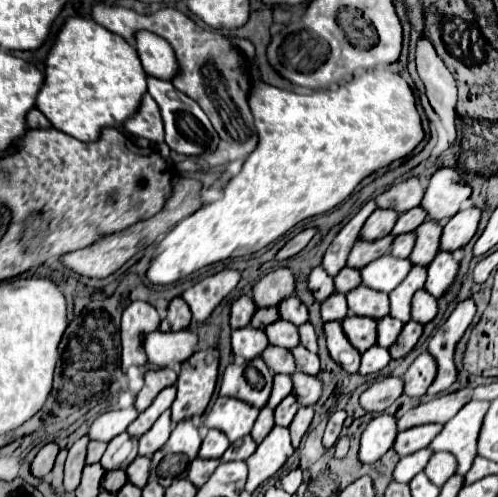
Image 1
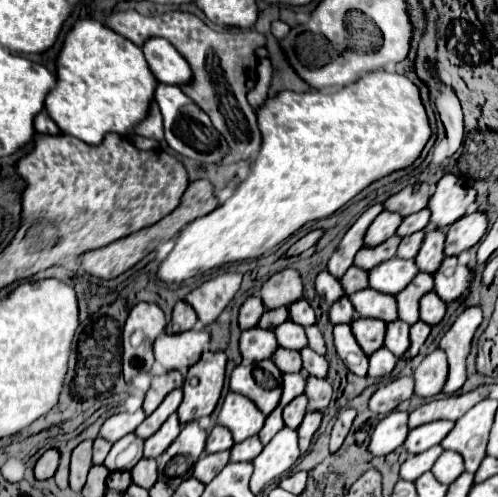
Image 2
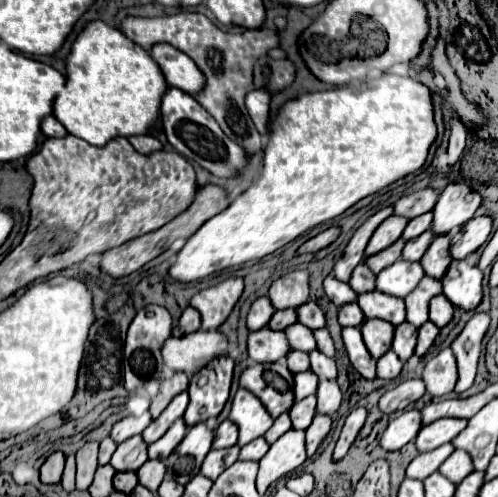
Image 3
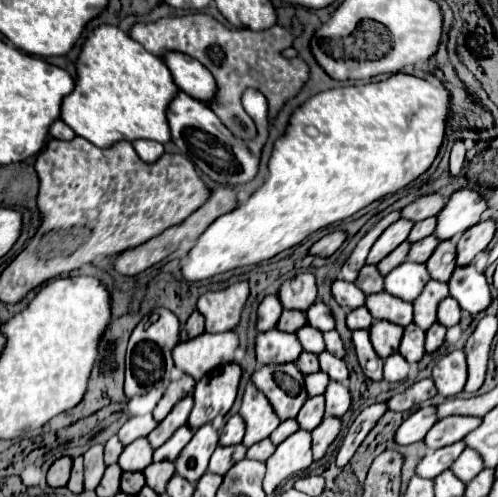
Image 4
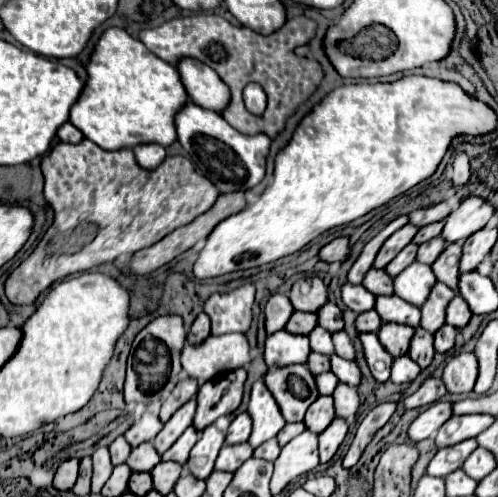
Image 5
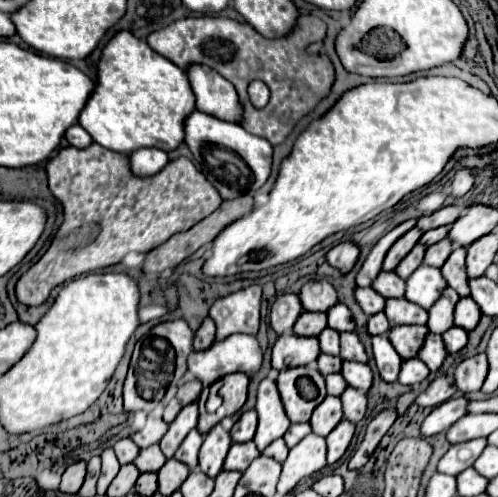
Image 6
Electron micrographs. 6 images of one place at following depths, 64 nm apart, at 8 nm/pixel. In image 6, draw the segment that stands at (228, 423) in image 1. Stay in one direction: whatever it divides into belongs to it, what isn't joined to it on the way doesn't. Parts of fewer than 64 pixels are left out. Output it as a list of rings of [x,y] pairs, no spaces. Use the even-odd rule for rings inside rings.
[[[272,370],[270,376],[258,384],[256,406],[254,406],[254,410],[258,414],[258,428],[254,434],[254,442],[260,450],[264,450],[272,440],[284,436],[284,432],[290,426],[288,416],[282,406],[282,400],[276,390],[276,384],[274,384],[276,374],[278,372]]]

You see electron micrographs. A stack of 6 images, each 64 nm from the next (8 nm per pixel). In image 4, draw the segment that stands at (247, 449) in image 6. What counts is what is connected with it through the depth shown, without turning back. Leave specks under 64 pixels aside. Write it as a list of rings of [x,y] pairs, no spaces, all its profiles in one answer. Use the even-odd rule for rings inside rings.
[[[236,444],[236,446],[218,446],[210,458],[210,464],[208,464],[208,472],[212,474],[226,474],[236,462],[240,462],[246,454],[246,446],[242,444]]]

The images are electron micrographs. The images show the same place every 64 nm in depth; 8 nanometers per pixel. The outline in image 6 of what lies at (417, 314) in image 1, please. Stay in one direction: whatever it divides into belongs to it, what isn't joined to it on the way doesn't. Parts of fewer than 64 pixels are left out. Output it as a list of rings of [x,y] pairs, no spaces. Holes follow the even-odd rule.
[[[460,298],[454,306],[454,326],[460,326],[464,330],[472,330],[480,320],[480,310],[470,298]]]

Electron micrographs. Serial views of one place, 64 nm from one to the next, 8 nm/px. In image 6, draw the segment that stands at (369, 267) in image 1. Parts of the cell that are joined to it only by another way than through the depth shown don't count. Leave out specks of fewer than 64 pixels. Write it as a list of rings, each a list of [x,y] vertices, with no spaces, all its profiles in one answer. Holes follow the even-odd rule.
[[[422,264],[404,280],[404,286],[406,286],[404,288],[404,298],[406,300],[416,302],[422,308],[430,308],[448,284],[444,282],[438,268]]]

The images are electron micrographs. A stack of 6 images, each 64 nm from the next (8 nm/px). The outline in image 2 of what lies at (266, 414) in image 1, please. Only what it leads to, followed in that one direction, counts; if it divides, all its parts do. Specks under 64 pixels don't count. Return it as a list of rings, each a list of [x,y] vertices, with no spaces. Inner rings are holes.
[[[274,408],[274,412],[270,412],[268,416],[266,416],[266,420],[264,420],[264,428],[260,428],[260,442],[262,444],[268,444],[268,438],[270,436],[274,436],[280,428],[282,428],[282,408]]]

